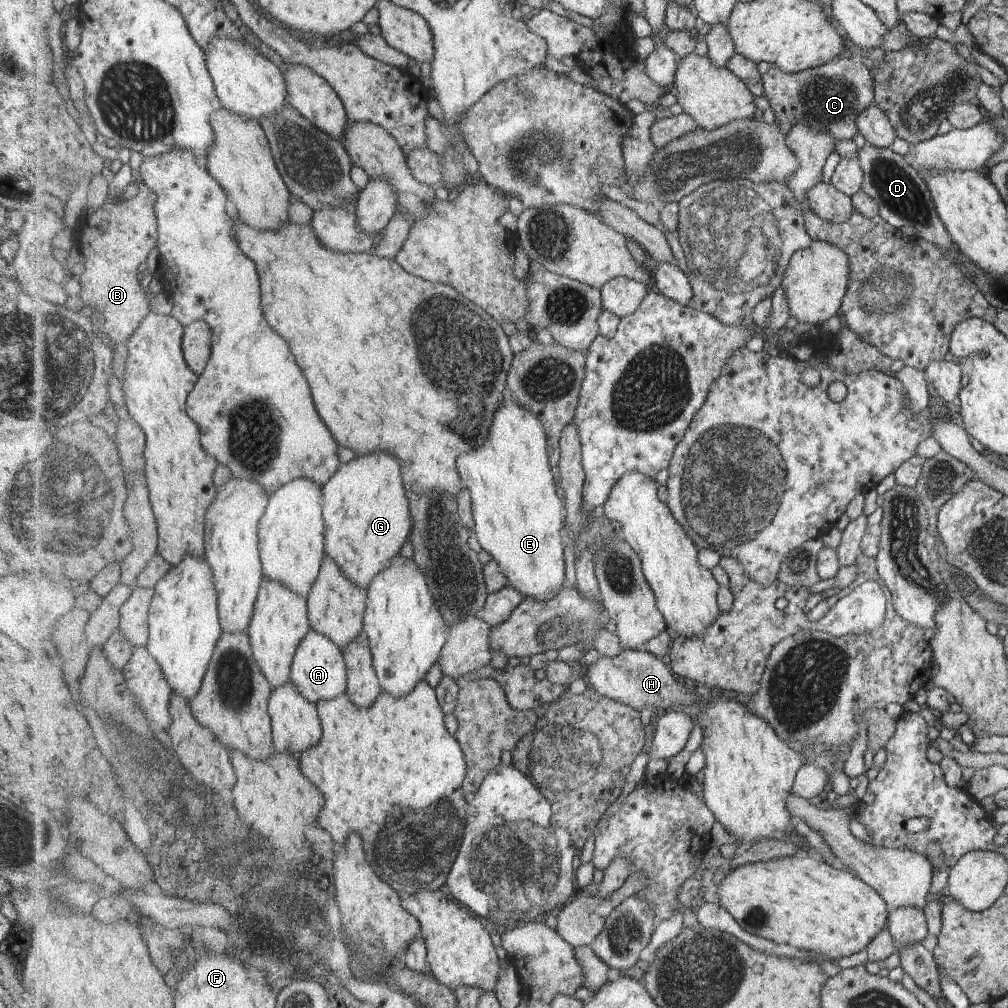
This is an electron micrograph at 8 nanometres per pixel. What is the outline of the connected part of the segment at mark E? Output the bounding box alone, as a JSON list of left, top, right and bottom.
[458,393,568,601]

